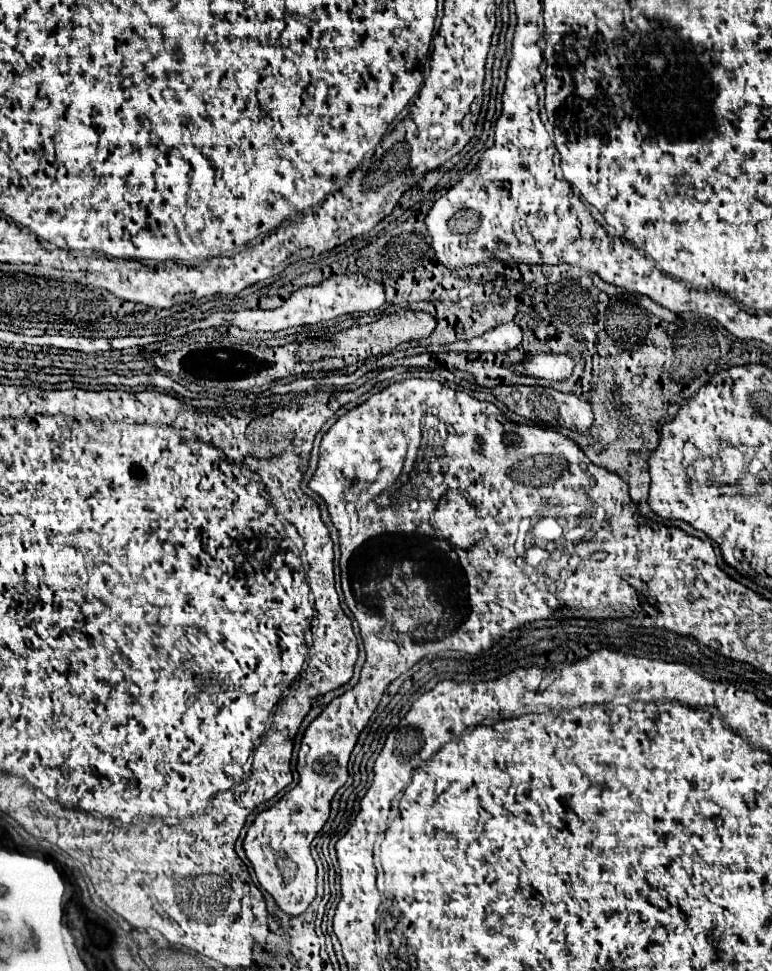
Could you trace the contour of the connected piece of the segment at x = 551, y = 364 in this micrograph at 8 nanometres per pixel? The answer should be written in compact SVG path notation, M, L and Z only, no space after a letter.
M537 354L527 358L523 366L515 366L521 374L547 378L547 380L563 380L573 370L573 360L565 354Z

